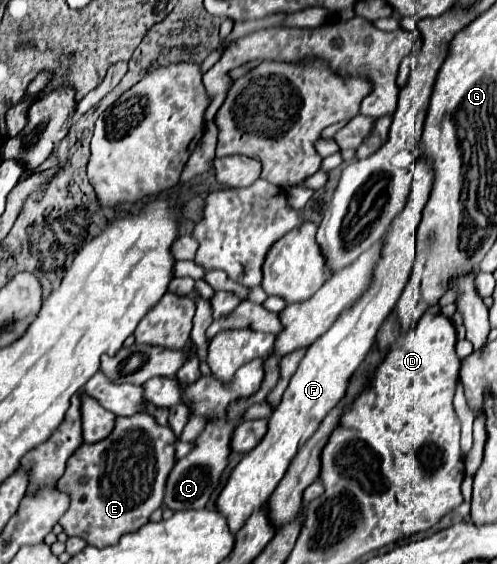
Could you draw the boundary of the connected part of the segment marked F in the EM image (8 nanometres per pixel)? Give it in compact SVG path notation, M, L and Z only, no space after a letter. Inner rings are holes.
M424 159L416 161L412 191L408 195L408 203L404 211L392 221L388 233L384 235L384 249L382 259L378 261L378 267L374 269L374 281L364 293L362 299L358 299L356 307L350 307L348 313L344 311L336 323L320 336L306 351L296 373L290 379L290 385L286 387L280 405L274 409L274 413L268 419L268 431L264 439L244 455L244 459L232 469L228 483L222 487L216 509L226 517L230 531L236 535L246 519L260 511L268 497L274 493L278 483L282 481L284 473L288 471L288 463L296 457L300 447L304 447L304 441L316 433L320 427L320 421L328 415L330 409L344 397L348 379L358 369L360 361L368 355L368 349L374 345L374 335L390 309L400 299L400 293L404 291L404 285L408 283L410 269L414 265L414 253L416 253L416 227L420 223L422 209L428 201L432 189L432 173L428 165L424 165ZM332 355L332 357L330 357Z

